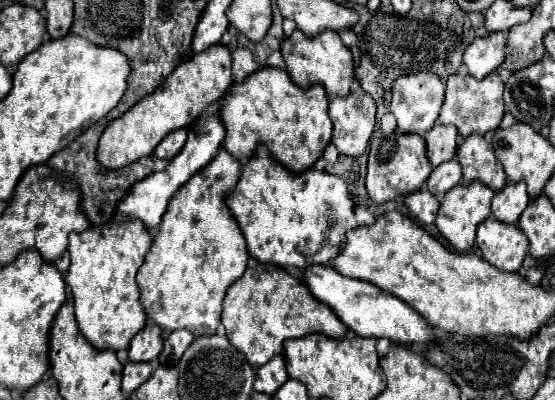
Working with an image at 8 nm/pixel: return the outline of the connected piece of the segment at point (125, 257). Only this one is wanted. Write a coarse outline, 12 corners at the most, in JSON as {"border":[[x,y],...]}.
{"border":[[132,217],[70,233],[72,291],[96,349],[156,361],[136,285],[150,231]]}

